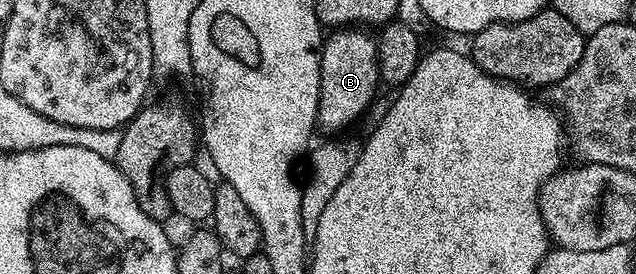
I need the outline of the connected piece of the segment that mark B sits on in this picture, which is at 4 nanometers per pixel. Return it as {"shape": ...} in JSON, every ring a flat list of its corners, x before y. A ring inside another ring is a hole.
{"shape":[[340,28,323,39,320,47,320,95,318,96,317,127,322,131,336,136,339,130,352,126,367,110,368,105,376,98,376,86,381,85,380,65,376,55,376,38,368,35,364,28]]}

